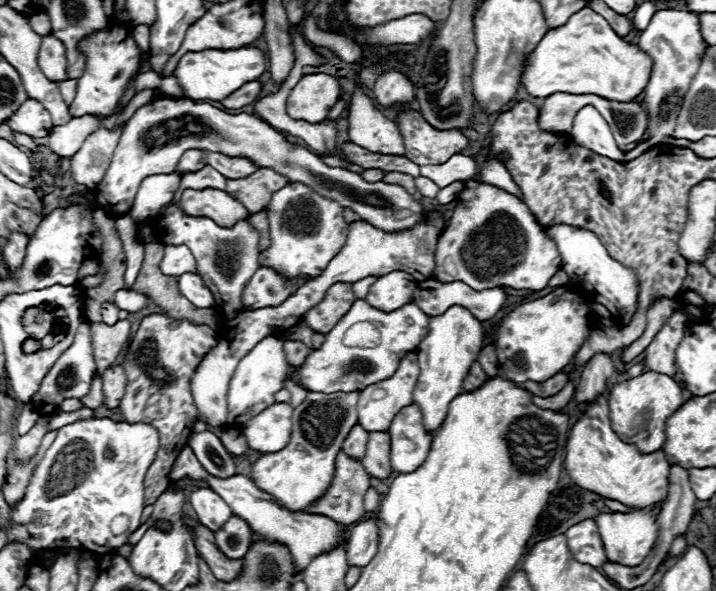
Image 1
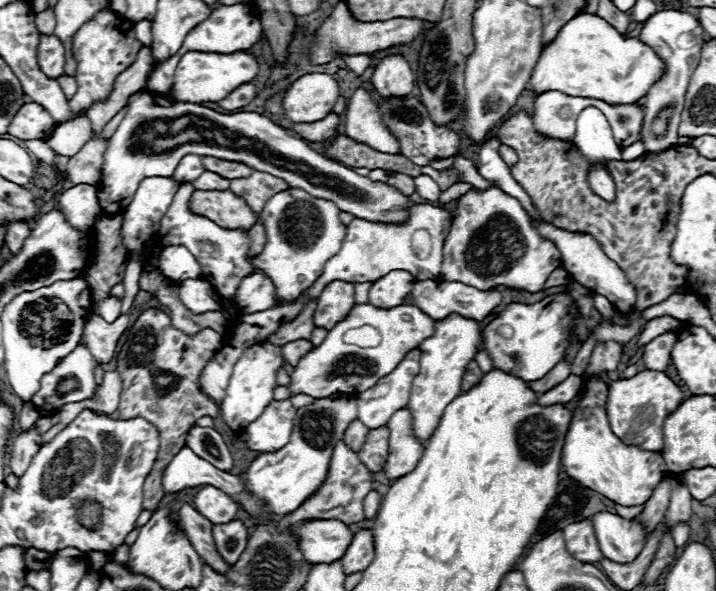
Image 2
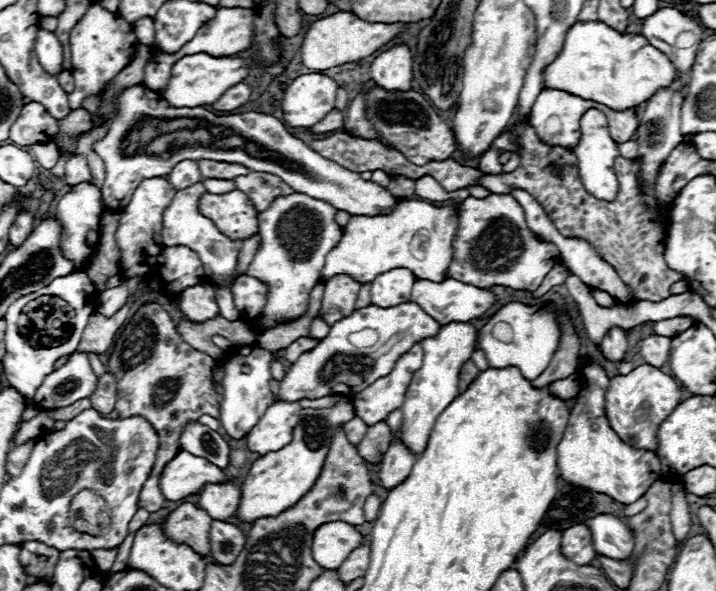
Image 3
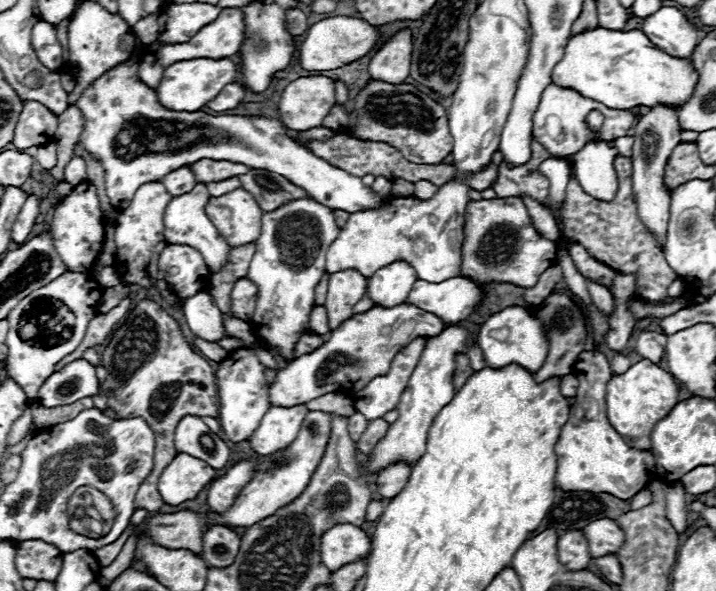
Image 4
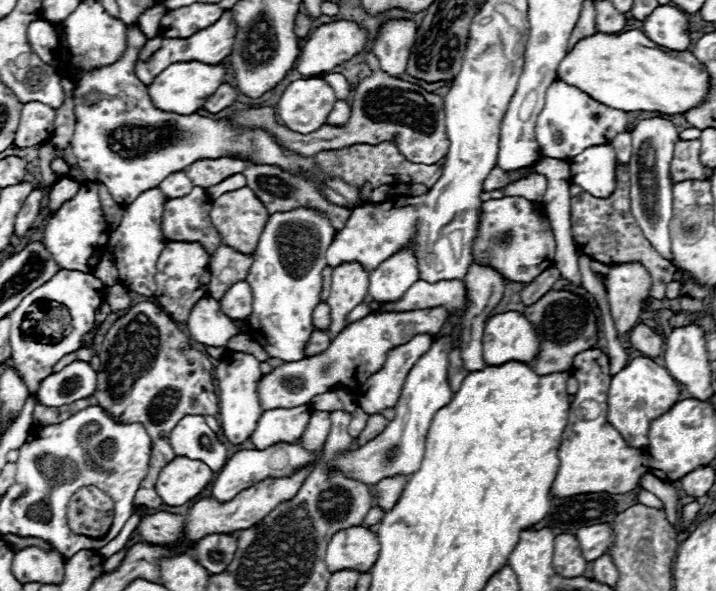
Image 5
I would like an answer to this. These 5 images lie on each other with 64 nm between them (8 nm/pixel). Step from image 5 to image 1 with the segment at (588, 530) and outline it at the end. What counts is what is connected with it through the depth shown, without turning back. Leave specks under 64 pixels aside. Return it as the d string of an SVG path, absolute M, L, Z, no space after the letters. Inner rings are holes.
M644 510L630 514L610 512L594 518L608 560L618 564L640 564L656 540L656 520Z

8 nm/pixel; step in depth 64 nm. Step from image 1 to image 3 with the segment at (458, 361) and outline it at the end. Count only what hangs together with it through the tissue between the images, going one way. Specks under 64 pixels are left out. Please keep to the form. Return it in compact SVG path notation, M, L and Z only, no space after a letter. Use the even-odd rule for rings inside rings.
M450 322L440 328L440 332L434 338L424 338L424 360L418 372L414 372L414 378L406 390L406 398L402 404L402 428L400 428L400 440L408 446L410 452L416 456L424 452L430 430L436 424L436 418L440 412L458 396L458 374L462 364L472 356L476 350L476 328L468 322Z

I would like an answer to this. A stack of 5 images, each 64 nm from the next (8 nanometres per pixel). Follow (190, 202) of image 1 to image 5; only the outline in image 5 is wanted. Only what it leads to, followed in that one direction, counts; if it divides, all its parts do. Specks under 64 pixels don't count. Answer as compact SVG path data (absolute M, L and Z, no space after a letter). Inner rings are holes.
M238 188L238 190L232 190L232 192L226 192L222 194L220 198L212 200L212 210L210 210L210 220L216 228L216 232L220 234L222 242L238 252L244 252L244 254L254 254L256 252L256 246L258 246L258 240L264 232L264 226L270 218L270 212L266 210L266 206L258 200L258 196L248 188Z

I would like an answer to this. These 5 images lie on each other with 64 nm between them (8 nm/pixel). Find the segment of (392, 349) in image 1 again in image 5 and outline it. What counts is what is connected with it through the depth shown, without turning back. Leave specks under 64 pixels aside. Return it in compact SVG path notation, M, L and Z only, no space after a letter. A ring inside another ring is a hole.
M444 306L414 310L402 314L368 314L366 318L344 328L338 338L332 340L330 348L324 354L310 356L298 362L286 362L274 368L270 374L264 374L258 384L258 400L262 410L274 408L294 408L300 404L308 404L316 394L332 390L338 382L346 388L358 388L364 384L364 378L382 368L386 360L386 352L398 344L406 344L410 336L418 332L438 334L442 324L448 318L448 310Z

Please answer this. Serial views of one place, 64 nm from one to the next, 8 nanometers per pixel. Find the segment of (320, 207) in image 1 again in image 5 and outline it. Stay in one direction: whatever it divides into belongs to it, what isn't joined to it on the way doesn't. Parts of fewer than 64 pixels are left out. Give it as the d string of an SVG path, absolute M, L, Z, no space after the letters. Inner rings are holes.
M298 208L294 212L276 212L266 222L260 236L254 262L246 282L252 288L254 308L248 318L248 334L258 342L270 358L296 362L306 358L306 344L316 330L312 312L320 302L322 270L326 266L326 250L336 230L316 210Z

